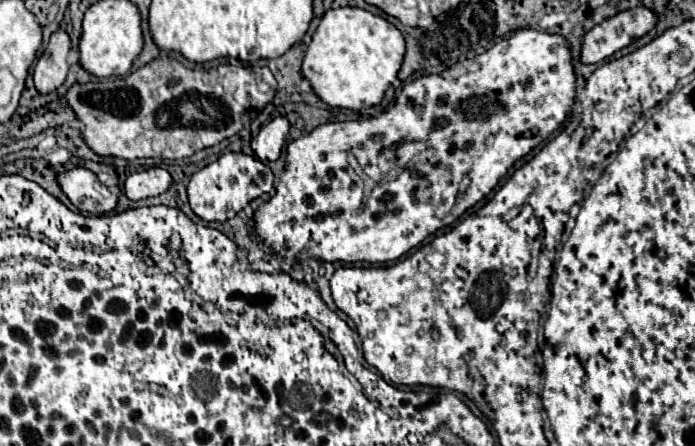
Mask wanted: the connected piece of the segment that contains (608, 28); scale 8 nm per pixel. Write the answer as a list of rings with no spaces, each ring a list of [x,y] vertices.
[[[635,7],[629,11],[621,11],[615,17],[595,25],[585,33],[581,47],[583,63],[597,63],[613,55],[615,51],[627,47],[635,39],[643,37],[657,23],[657,15],[647,11],[645,7]]]

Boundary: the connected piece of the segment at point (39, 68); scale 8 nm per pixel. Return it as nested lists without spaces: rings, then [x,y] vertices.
[[[59,29],[51,35],[49,39],[49,45],[45,47],[43,55],[39,57],[37,65],[35,65],[35,73],[33,73],[33,79],[35,79],[35,89],[41,93],[41,95],[47,95],[47,93],[53,93],[57,91],[65,77],[67,77],[67,53],[71,49],[71,39],[69,35]]]

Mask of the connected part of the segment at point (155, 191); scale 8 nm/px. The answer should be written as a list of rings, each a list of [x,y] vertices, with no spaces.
[[[151,167],[139,173],[133,173],[125,181],[125,195],[133,201],[147,199],[153,195],[161,195],[171,187],[173,179],[167,169],[163,167]]]

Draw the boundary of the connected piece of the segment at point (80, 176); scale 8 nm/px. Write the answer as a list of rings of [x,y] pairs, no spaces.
[[[73,169],[59,175],[59,185],[75,207],[87,213],[109,213],[117,207],[119,185],[103,185],[89,169]]]

